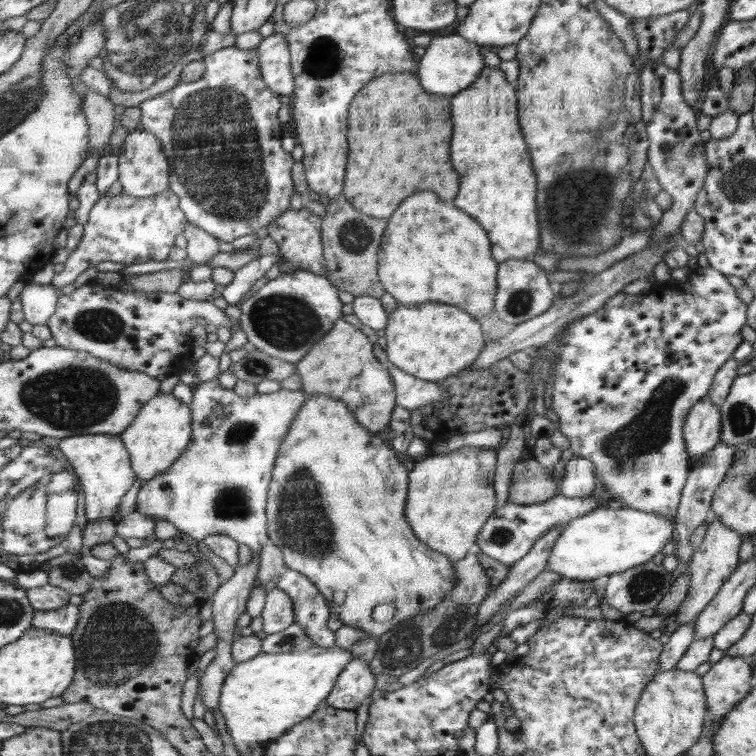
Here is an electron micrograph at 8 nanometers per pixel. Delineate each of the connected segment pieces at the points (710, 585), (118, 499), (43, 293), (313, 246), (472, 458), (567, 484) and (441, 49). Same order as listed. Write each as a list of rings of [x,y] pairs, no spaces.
[[[710,516],[708,518],[708,532],[704,536],[704,540],[695,548],[694,556],[690,560],[688,573],[690,574],[690,584],[684,601],[680,603],[676,613],[676,624],[678,627],[692,622],[702,610],[709,606],[716,594],[722,589],[722,586],[729,577],[732,576],[734,570],[738,569],[741,559],[738,557],[740,544],[744,541],[741,535],[736,534],[734,530],[726,528],[720,518]]]
[[[84,434],[65,438],[62,450],[71,464],[76,466],[74,472],[78,472],[80,484],[87,496],[87,517],[91,521],[117,519],[124,496],[132,490],[138,478],[125,440],[116,434]]]
[[[30,282],[21,292],[24,304],[25,318],[32,325],[48,325],[50,319],[57,313],[60,302],[59,290],[53,284],[42,286]]]
[[[290,207],[282,211],[278,215],[278,220],[272,222],[266,230],[268,237],[280,247],[280,256],[298,267],[299,270],[308,270],[325,276],[324,244],[321,243],[323,226],[323,219],[309,209],[302,207],[300,210],[295,210]]]
[[[461,447],[446,455],[429,453],[424,460],[418,461],[410,471],[406,506],[406,518],[418,540],[452,561],[462,560],[475,549],[481,529],[496,510],[496,472],[497,449],[492,448]]]
[[[572,457],[566,462],[559,494],[574,498],[592,494],[596,486],[596,466],[589,458]]]
[[[455,33],[432,38],[430,45],[425,48],[425,54],[421,56],[417,73],[426,91],[435,95],[453,96],[474,85],[486,66],[480,44]]]

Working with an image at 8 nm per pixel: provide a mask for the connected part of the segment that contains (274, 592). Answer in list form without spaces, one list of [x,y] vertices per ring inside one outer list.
[[[275,587],[270,590],[262,609],[262,624],[266,634],[280,632],[294,622],[294,603],[288,593]]]

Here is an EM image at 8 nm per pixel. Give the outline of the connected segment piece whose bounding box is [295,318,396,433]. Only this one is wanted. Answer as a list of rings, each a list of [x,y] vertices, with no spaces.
[[[340,318],[328,333],[321,338],[322,342],[317,342],[309,353],[296,364],[296,373],[302,379],[301,390],[306,394],[330,394],[332,398],[342,398],[344,402],[350,402],[350,406],[354,406],[354,414],[357,415],[357,420],[366,429],[370,429],[372,433],[382,432],[388,422],[391,422],[390,416],[393,416],[394,411],[394,384],[392,378],[388,374],[388,370],[376,360],[374,352],[372,352],[372,344],[366,340],[366,334]]]

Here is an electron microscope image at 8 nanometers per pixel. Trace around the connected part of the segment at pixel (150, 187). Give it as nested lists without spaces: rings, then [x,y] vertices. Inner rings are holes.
[[[146,130],[129,133],[123,147],[120,182],[123,190],[135,197],[151,197],[171,188],[173,164],[164,150],[164,141],[158,135]]]

